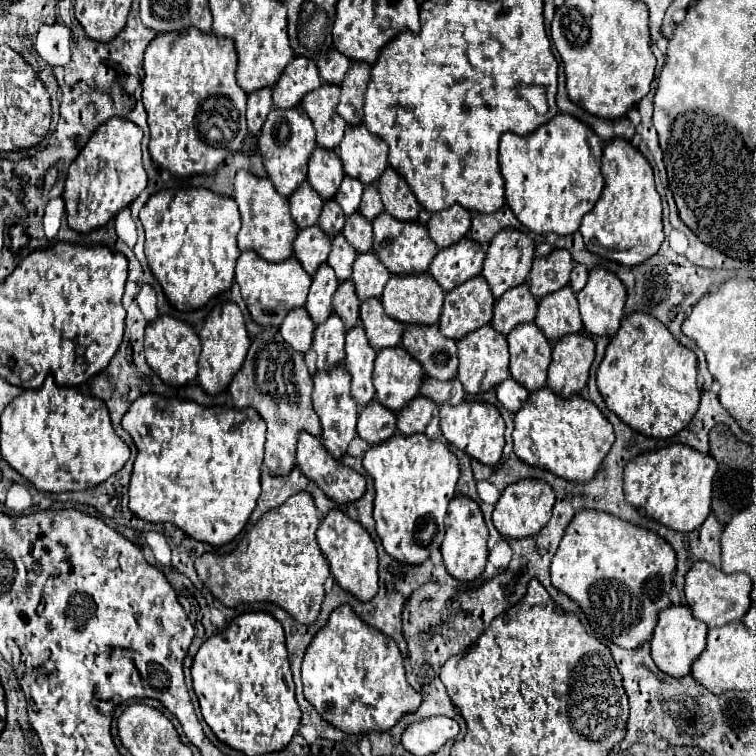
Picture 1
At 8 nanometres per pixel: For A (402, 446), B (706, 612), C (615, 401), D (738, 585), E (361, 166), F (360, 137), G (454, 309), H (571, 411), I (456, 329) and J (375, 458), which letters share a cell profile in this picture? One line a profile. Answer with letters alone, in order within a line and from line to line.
A J
B D
C
E F
G I
H

